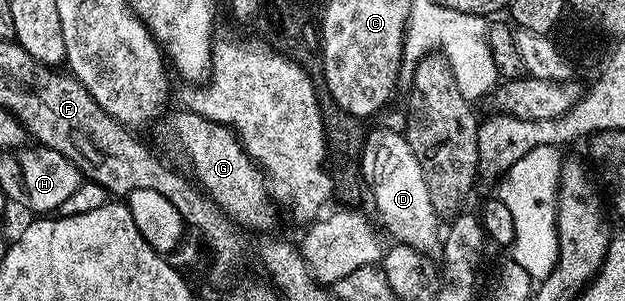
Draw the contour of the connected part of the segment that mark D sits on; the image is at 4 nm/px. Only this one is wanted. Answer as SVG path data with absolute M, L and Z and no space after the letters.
M379 128L371 131L363 146L359 168L362 177L373 186L373 198L381 220L400 245L417 248L432 255L441 246L441 226L437 220L436 203L429 197L421 164L417 161L404 133Z

